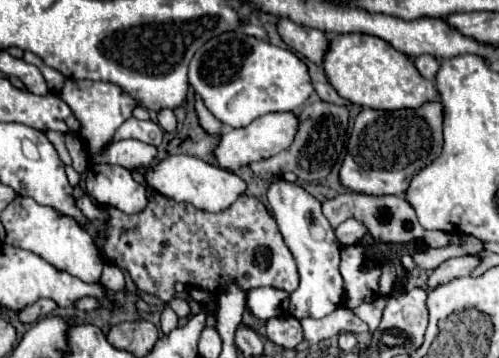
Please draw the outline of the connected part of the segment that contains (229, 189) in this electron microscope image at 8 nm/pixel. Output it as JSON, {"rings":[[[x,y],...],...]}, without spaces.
{"rings":[[[191,155],[167,157],[155,169],[149,169],[145,173],[145,181],[147,181],[149,187],[157,189],[165,197],[171,197],[175,201],[191,203],[197,209],[203,209],[203,211],[209,211],[209,213],[225,211],[247,189],[247,183],[237,173],[225,171],[221,167],[215,167],[215,165],[207,163],[207,161],[203,161],[199,157],[191,157]]]}

